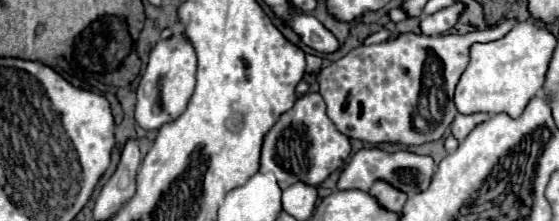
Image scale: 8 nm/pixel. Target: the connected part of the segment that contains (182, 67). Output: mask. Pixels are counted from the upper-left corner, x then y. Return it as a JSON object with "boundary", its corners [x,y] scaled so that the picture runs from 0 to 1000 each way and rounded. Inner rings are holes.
{"boundary":[[[313,149],[302,176],[288,176],[274,213],[263,321],[245,394],[242,484],[242,538],[259,593],[284,584],[288,566],[317,538],[327,511],[349,394],[349,294],[349,222],[342,222],[342,195],[335,186],[335,167],[327,167],[327,149]]]}

